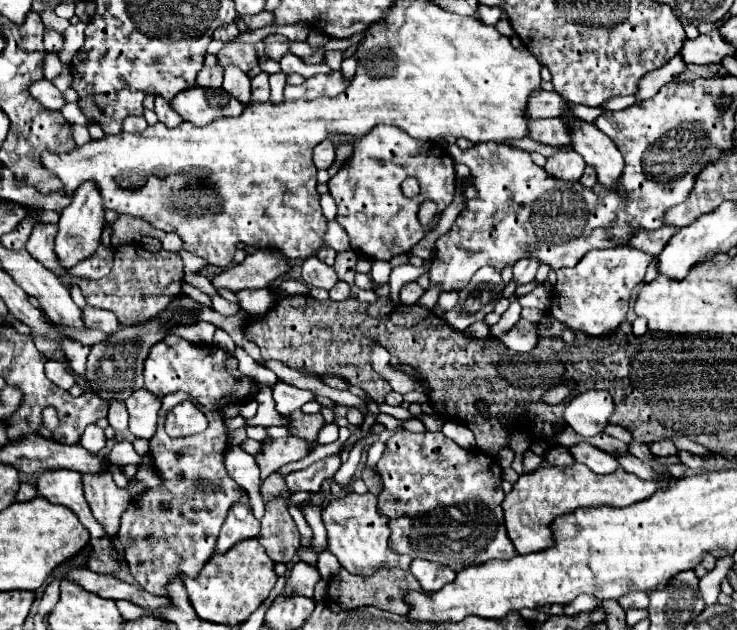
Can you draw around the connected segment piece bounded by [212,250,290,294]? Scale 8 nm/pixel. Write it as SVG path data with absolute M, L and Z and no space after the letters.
M254 252L246 256L242 264L228 266L220 274L212 278L212 286L218 290L230 290L240 292L248 288L268 288L278 276L286 274L290 268L288 258L284 258L282 252Z

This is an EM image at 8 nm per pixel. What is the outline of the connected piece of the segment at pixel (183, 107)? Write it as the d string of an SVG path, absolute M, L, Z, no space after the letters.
M192 86L184 92L178 92L172 100L170 106L182 116L182 120L192 122L196 126L210 124L214 118L228 116L224 114L224 108L220 104L212 104L210 100L210 90Z

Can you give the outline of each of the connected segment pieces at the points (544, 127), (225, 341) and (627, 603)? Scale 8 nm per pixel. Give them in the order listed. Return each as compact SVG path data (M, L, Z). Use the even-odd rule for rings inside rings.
M548 118L548 120L530 120L528 138L550 144L550 146L566 146L570 144L568 122L564 118Z
M217 328L213 338L213 344L218 348L222 348L226 351L233 352L235 349L235 344L231 341L230 336L224 332L224 330Z
M632 591L618 600L619 604L626 611L628 609L647 609L649 598L646 592Z

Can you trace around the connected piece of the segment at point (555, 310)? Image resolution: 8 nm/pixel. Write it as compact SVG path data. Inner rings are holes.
M612 248L612 250L592 250L574 268L560 268L558 282L560 288L554 290L550 316L592 336L612 332L626 318L630 292L642 282L648 264L654 260L652 254L634 248Z

